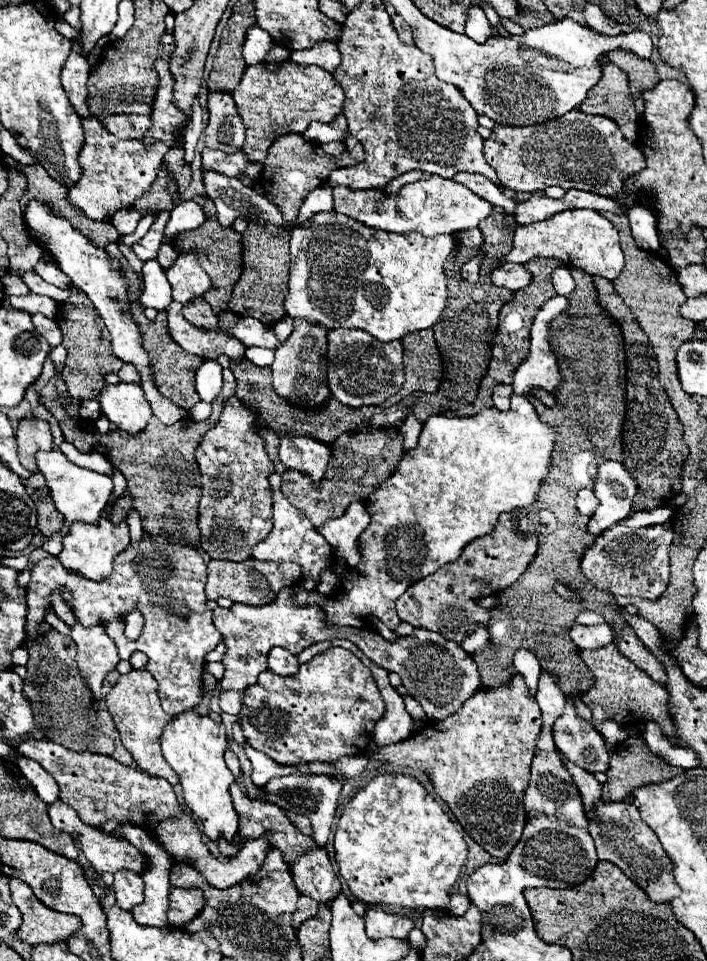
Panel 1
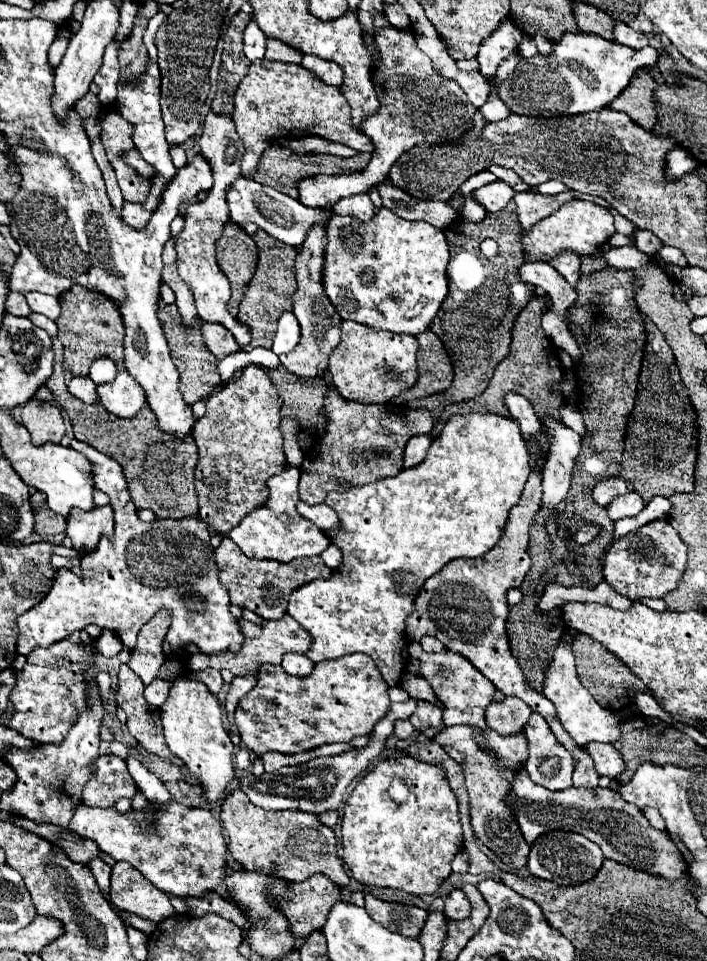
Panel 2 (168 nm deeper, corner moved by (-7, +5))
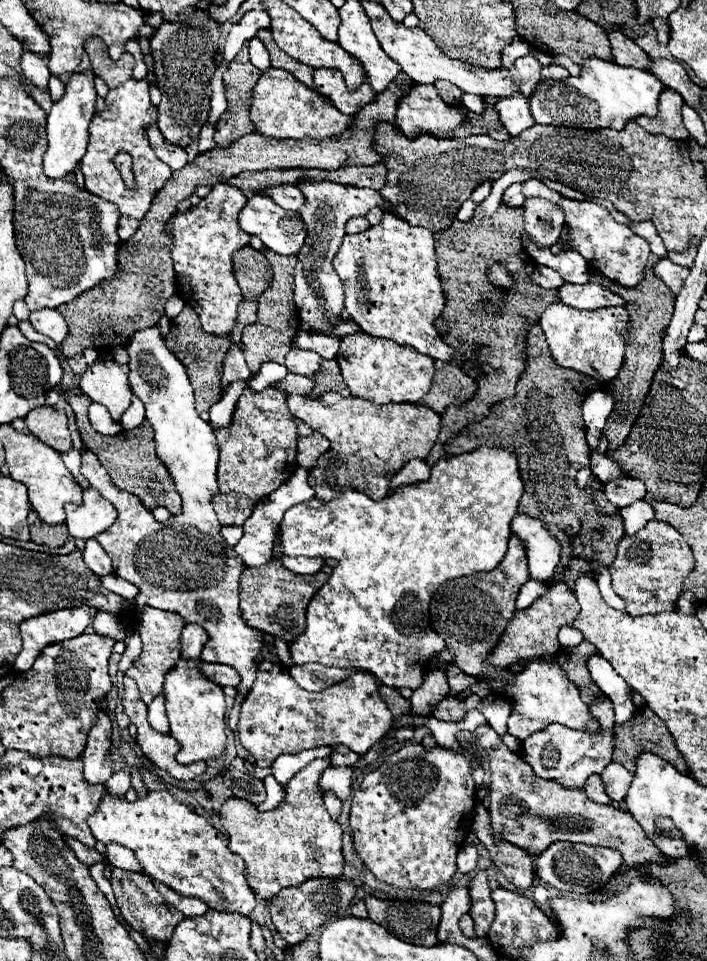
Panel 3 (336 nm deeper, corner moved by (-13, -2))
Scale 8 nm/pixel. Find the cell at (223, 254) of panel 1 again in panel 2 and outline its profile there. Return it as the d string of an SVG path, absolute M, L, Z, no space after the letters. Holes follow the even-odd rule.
M232 220L226 222L222 238L216 242L216 260L220 270L226 274L232 286L232 296L228 302L228 312L232 316L238 314L238 302L242 300L244 288L250 282L252 274L256 272L258 250L254 240L234 224Z

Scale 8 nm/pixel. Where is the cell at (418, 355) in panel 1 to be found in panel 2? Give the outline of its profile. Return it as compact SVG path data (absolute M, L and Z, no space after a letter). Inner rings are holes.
M428 328L426 332L416 336L418 340L418 380L416 384L398 396L398 404L406 404L408 400L430 396L436 392L448 390L454 378L454 370L450 358L440 342L440 338Z

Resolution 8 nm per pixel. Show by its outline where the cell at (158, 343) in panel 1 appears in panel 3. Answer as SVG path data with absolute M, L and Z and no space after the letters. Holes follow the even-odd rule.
M186 305L182 313L172 319L170 333L166 337L166 347L180 359L180 363L186 367L190 383L194 387L196 395L196 411L208 411L220 397L220 377L222 377L222 363L226 357L226 351L230 349L230 335L210 335L200 329L200 319L196 317L196 311Z

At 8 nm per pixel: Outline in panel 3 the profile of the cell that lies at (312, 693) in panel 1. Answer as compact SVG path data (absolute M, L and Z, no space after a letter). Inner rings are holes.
M264 659L258 665L258 677L240 709L238 737L258 767L270 767L284 753L300 753L320 745L346 745L364 757L392 727L392 713L380 701L376 677L368 671L356 671L348 681L332 685L320 693L300 689L284 665Z

